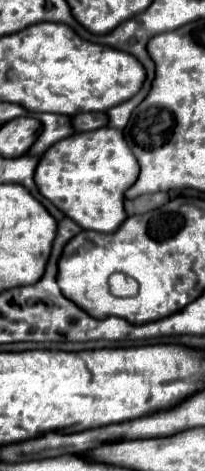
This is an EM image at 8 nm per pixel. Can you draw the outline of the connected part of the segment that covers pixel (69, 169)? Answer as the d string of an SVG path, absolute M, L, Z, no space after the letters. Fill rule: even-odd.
M101 127L95 131L73 133L51 145L39 159L35 185L39 185L43 197L47 197L81 229L113 233L127 217L123 209L123 193L133 185L137 173L139 165L135 157L131 157L123 133L115 127Z

